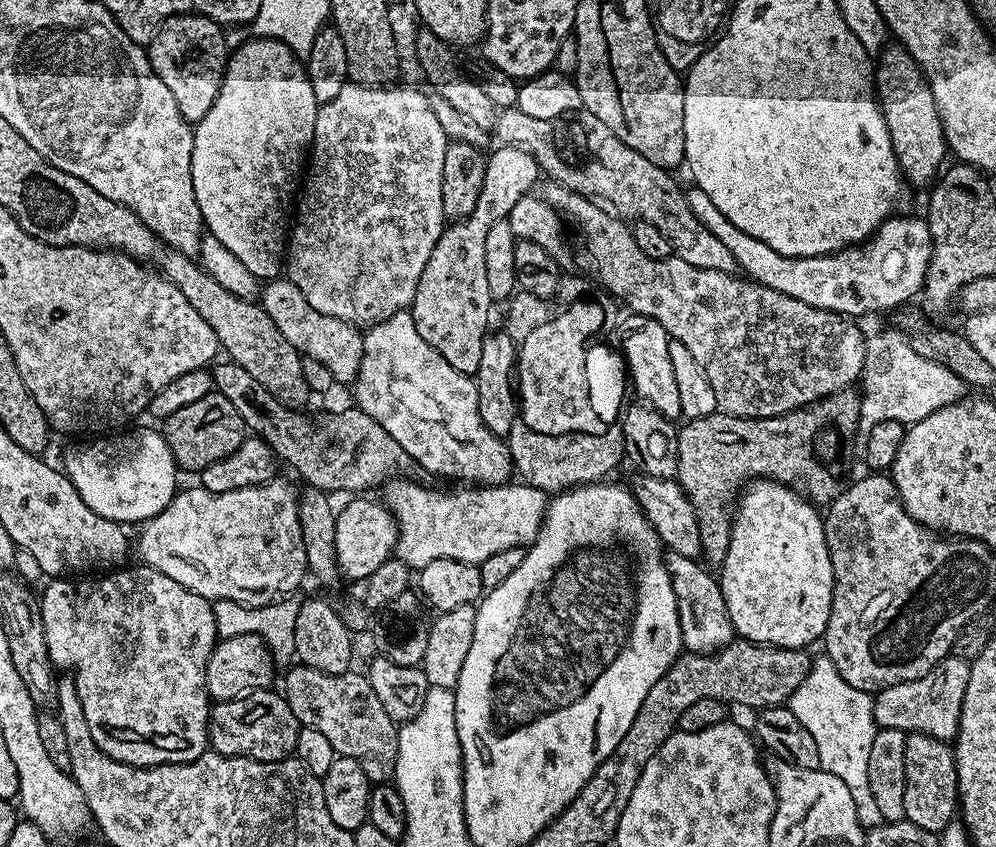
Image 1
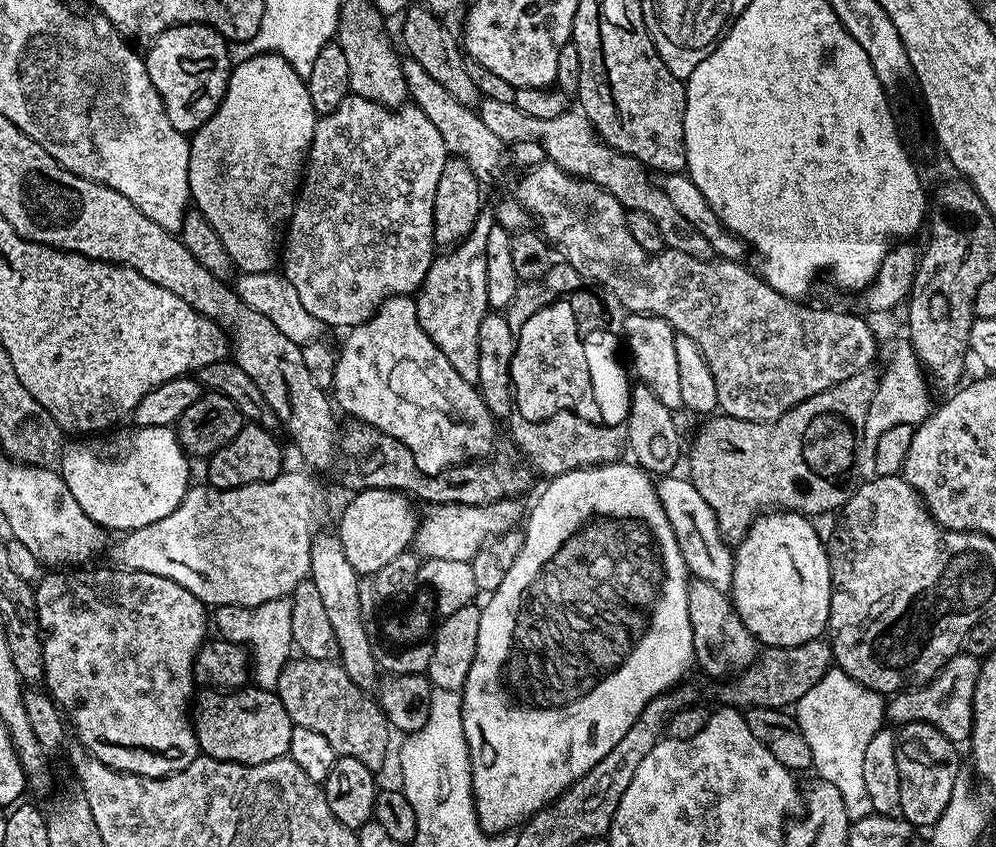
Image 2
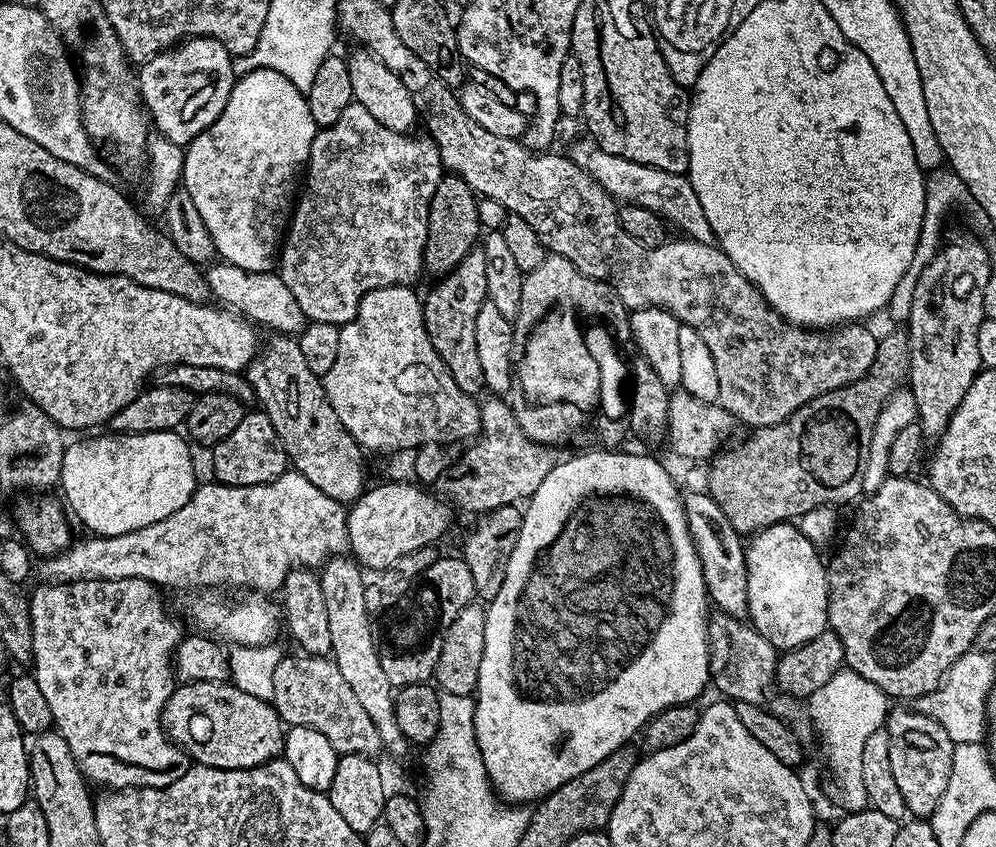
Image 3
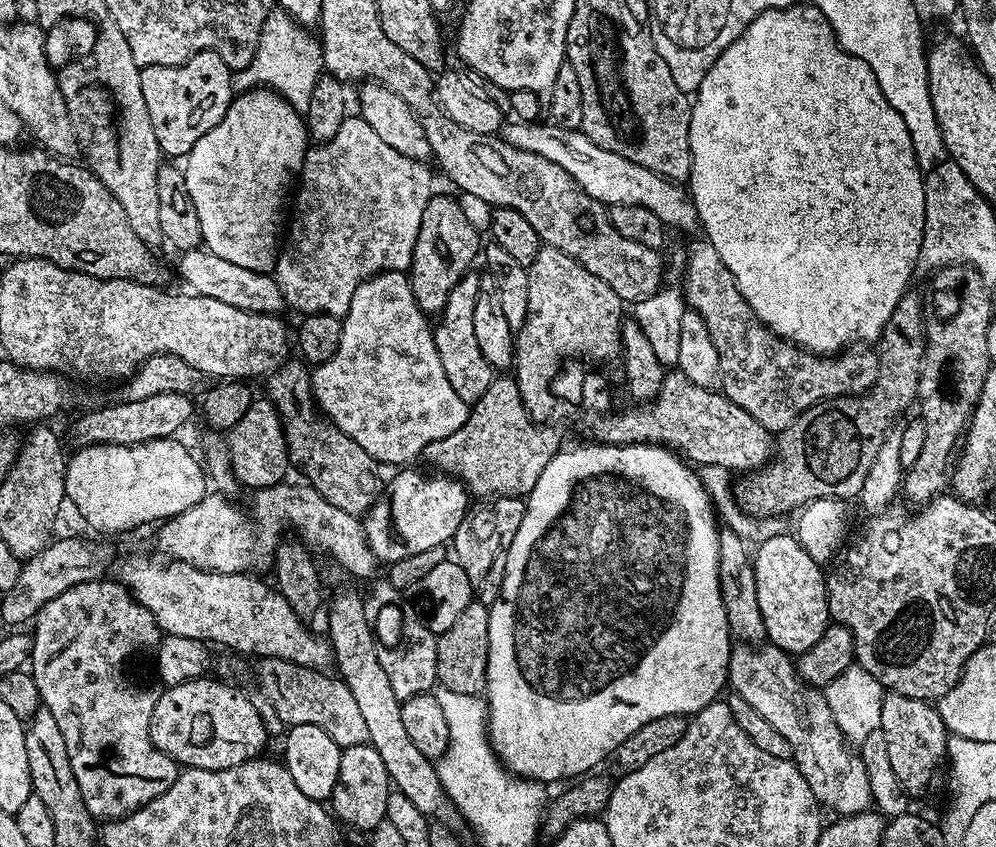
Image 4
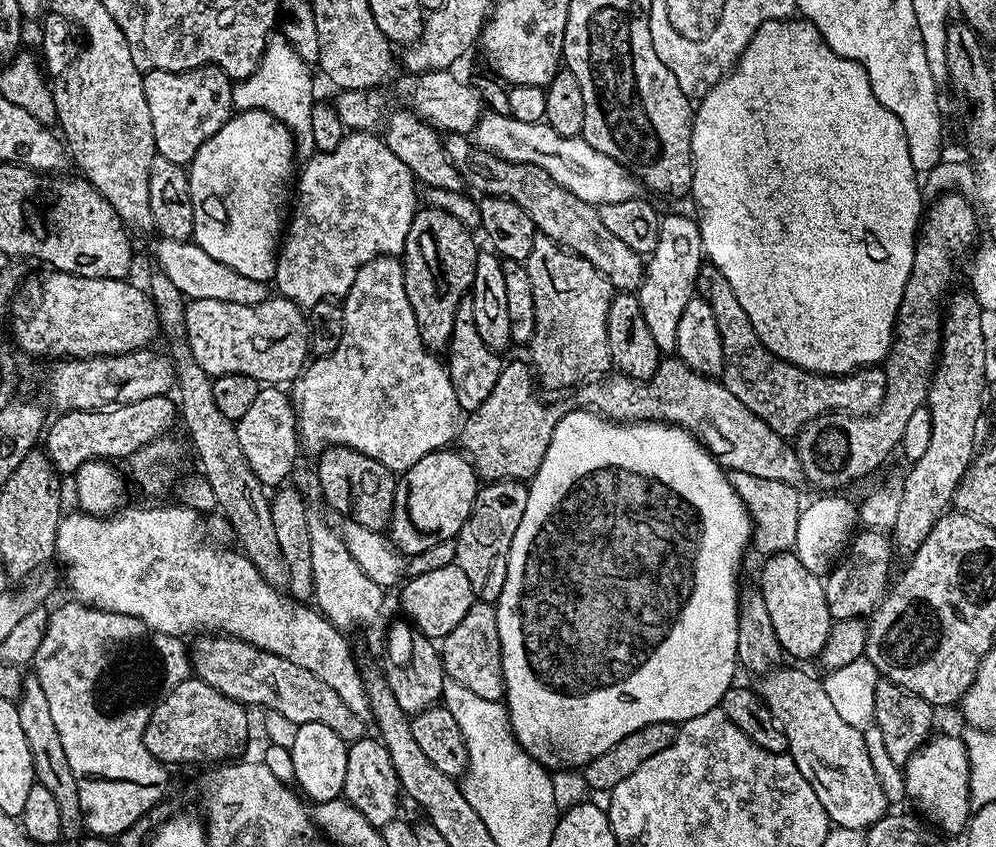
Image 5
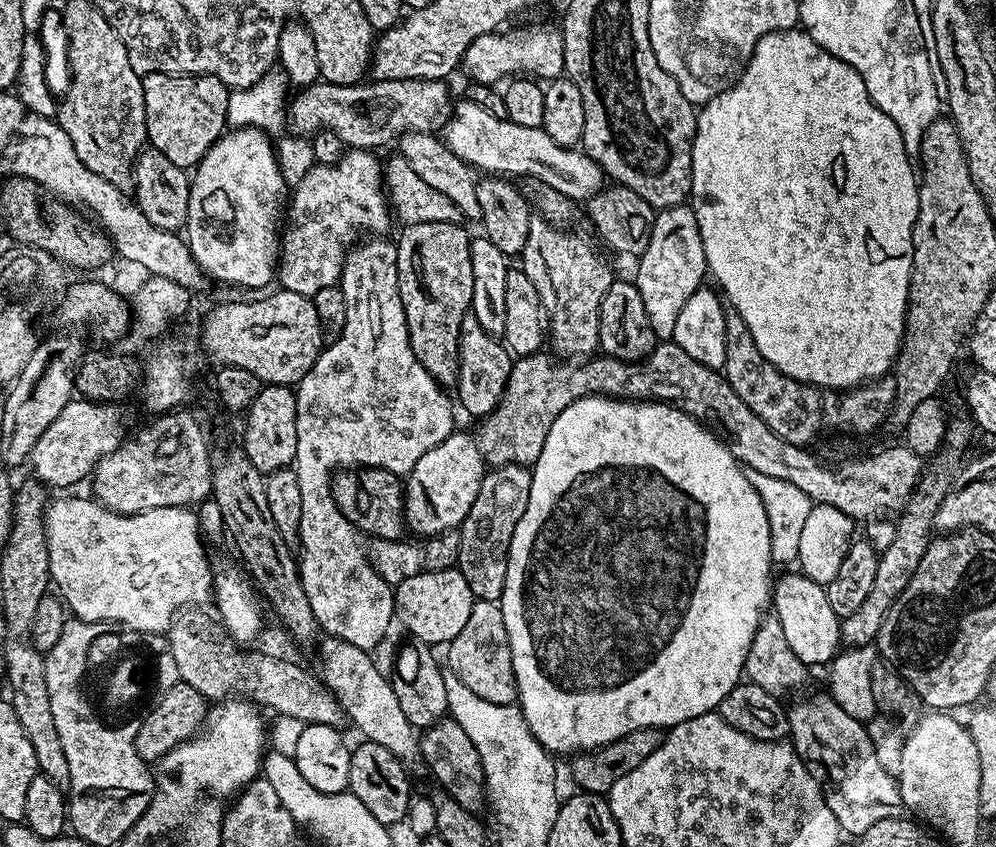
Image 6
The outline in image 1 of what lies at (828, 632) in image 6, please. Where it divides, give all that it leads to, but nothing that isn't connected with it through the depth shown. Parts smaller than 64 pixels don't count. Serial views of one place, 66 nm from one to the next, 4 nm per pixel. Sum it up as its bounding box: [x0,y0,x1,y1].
[718,478,832,649]

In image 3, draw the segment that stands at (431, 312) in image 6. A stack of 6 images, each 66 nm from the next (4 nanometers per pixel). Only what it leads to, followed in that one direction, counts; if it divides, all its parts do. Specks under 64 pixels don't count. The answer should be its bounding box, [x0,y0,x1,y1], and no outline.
[424,175,482,278]

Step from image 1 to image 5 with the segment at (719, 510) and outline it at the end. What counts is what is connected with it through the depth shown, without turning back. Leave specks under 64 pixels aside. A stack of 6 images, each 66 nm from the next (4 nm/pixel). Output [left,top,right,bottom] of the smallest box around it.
[794,191,978,490]

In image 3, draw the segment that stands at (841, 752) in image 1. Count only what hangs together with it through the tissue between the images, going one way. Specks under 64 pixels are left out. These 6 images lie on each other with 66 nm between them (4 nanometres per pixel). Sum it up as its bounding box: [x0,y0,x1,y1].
[806,668,890,812]

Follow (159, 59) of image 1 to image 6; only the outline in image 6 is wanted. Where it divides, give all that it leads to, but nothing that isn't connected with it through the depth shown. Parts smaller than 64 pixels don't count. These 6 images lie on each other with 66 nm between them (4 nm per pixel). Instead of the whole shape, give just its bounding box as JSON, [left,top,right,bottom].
[143,72,229,169]

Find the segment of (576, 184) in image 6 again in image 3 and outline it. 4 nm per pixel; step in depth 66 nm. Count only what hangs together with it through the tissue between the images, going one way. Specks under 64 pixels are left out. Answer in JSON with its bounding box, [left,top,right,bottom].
[570,139,716,244]

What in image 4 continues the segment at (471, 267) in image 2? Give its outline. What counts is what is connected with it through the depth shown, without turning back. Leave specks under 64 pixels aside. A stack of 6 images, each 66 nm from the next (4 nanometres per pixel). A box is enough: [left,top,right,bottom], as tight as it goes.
[432,274,494,406]

